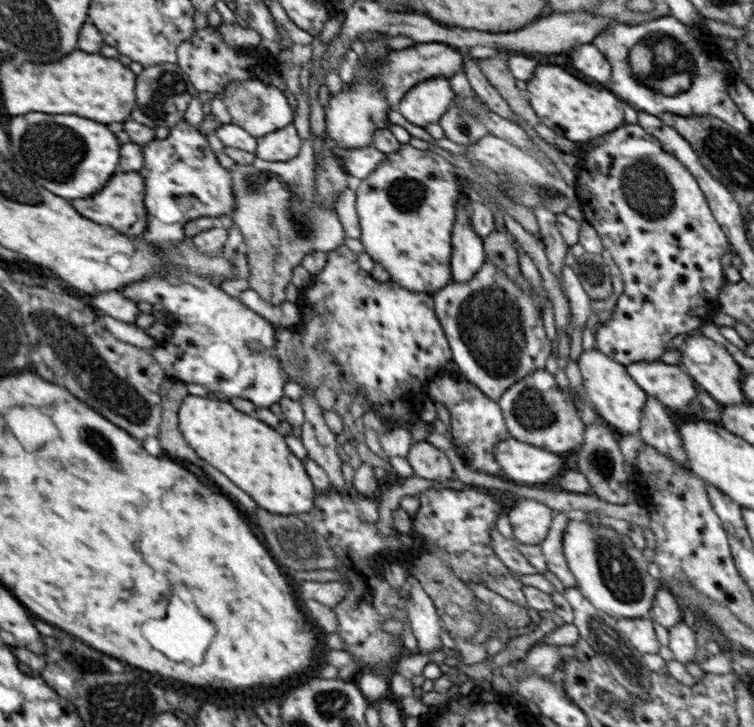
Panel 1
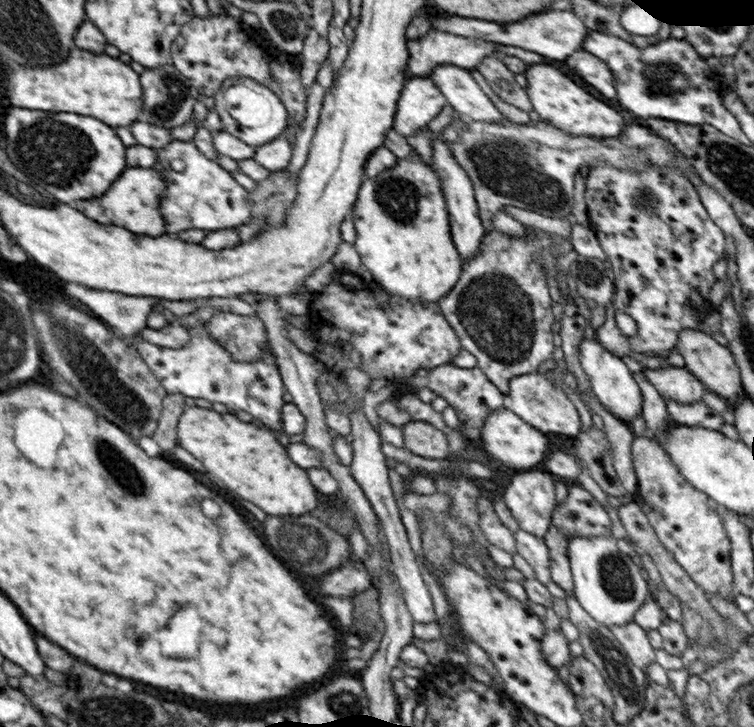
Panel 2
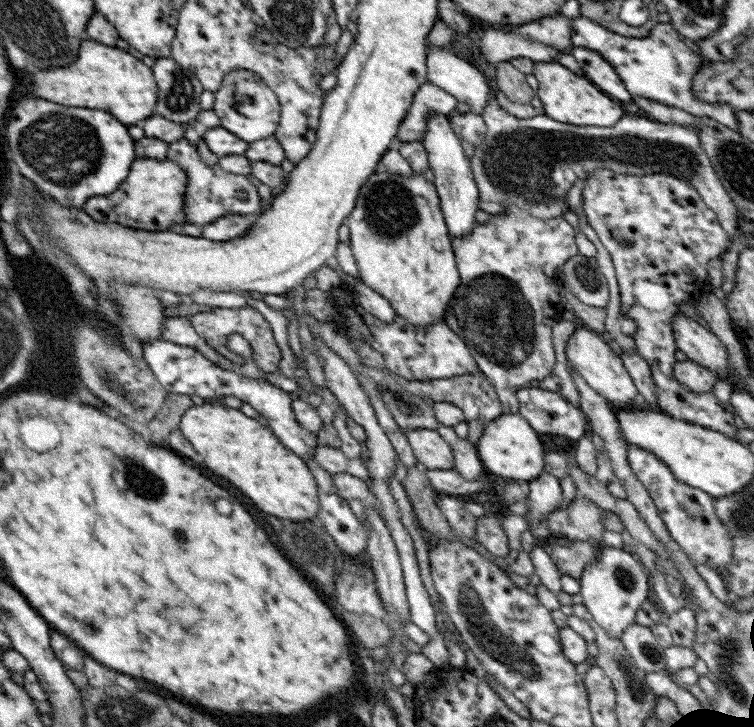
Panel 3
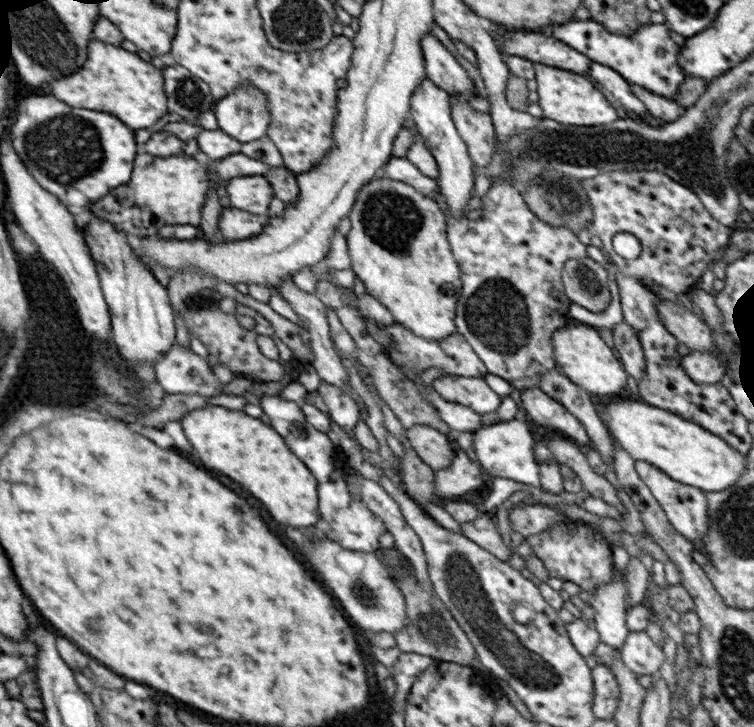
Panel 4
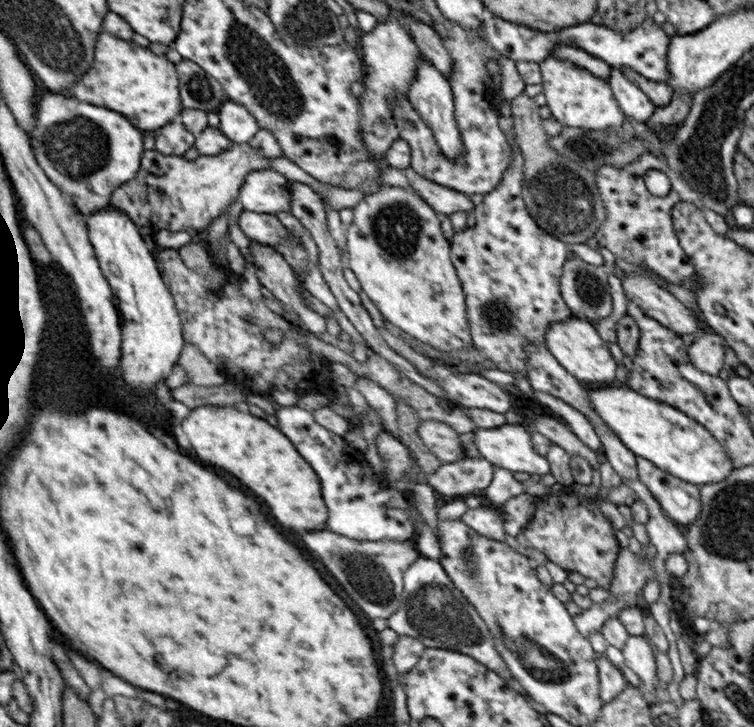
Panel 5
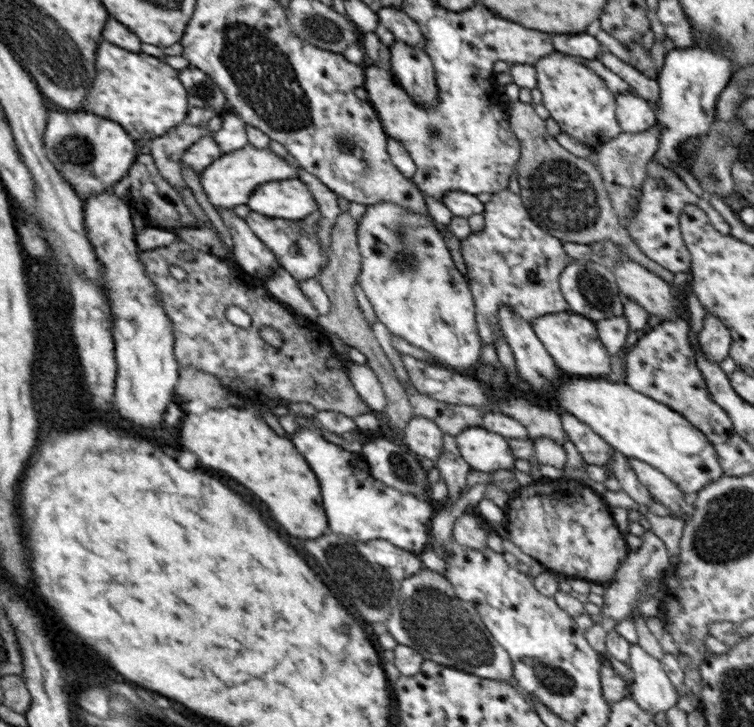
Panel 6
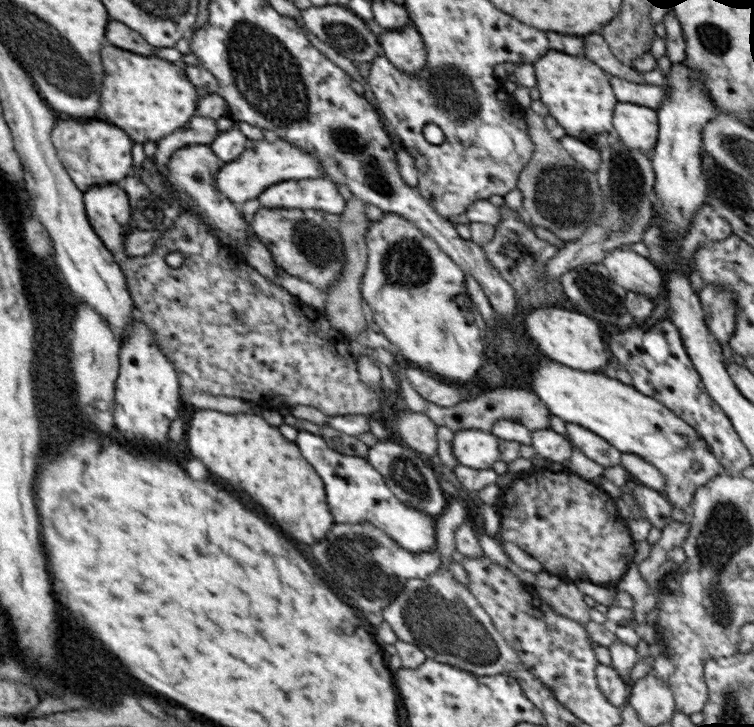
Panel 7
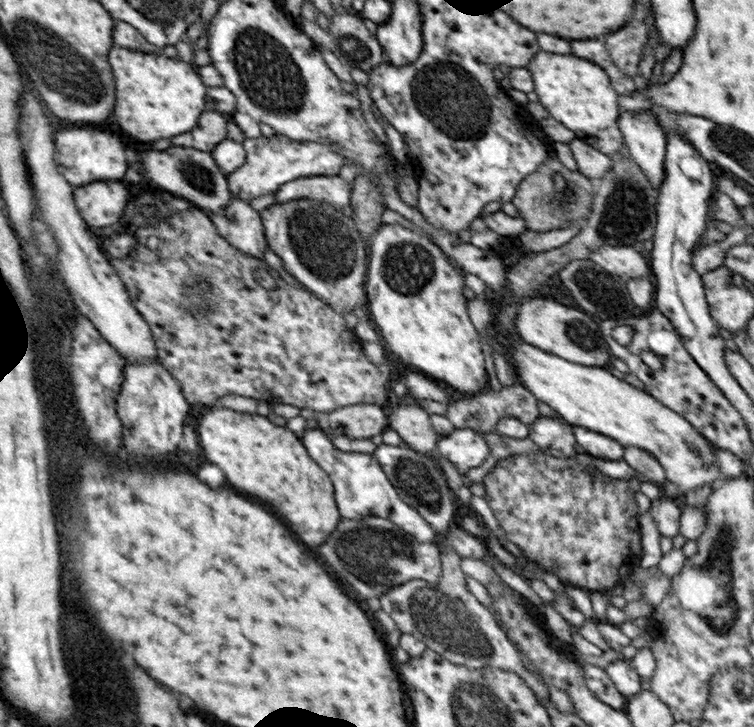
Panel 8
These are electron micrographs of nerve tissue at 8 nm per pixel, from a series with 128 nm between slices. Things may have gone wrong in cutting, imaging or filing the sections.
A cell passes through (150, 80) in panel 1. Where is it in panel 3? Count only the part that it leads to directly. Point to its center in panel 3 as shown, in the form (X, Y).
(179, 92)

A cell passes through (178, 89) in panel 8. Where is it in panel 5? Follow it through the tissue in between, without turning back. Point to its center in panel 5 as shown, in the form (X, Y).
(146, 87)

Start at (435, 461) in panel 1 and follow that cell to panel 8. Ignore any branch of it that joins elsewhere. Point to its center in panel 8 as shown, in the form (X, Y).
(414, 425)

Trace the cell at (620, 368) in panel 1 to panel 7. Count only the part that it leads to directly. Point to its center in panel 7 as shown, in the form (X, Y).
(568, 337)

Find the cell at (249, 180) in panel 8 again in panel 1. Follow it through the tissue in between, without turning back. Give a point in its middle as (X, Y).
(119, 205)

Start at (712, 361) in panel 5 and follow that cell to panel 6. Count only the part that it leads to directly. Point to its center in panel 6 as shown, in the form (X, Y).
(714, 339)

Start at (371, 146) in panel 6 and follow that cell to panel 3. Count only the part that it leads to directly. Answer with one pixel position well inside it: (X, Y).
(216, 34)

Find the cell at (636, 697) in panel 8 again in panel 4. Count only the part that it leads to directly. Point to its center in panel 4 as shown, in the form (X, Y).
(640, 653)

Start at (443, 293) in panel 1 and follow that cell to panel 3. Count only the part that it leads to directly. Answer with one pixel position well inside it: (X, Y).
(509, 297)

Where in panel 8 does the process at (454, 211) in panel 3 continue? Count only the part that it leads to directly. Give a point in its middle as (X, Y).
(401, 38)

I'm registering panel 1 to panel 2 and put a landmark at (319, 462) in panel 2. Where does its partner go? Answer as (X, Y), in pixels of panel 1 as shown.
(324, 465)

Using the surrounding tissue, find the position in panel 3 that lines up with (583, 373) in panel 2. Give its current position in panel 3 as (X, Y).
(583, 377)

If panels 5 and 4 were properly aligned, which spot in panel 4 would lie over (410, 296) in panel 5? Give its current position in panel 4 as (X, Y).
(411, 295)

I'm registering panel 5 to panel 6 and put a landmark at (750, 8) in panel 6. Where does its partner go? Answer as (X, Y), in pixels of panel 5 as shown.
(753, 2)

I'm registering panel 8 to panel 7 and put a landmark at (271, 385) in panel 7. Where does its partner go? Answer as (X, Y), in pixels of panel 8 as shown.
(276, 383)

